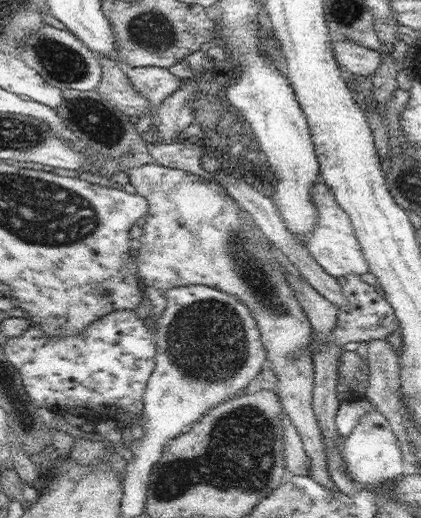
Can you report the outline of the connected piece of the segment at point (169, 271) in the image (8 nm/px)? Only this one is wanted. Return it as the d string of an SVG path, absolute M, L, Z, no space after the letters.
M154 162L138 168L122 168L130 177L130 184L134 185L137 193L149 201L149 209L144 215L145 225L139 238L142 248L134 253L137 264L139 282L152 286L166 294L170 287L188 285L206 285L212 289L220 289L238 297L242 303L248 305L252 317L256 321L261 334L261 341L267 352L267 363L272 368L278 384L278 396L283 410L290 417L290 421L300 434L304 450L310 458L310 478L316 480L320 486L328 490L336 490L337 486L330 478L327 456L323 448L321 430L319 429L314 409L313 391L315 386L315 372L313 355L308 350L308 343L312 337L311 322L302 310L292 286L288 284L284 266L278 264L269 252L268 240L264 241L264 234L254 220L245 212L240 212L240 206L228 194L227 190L215 183L200 179L194 174L176 168L167 168Z

